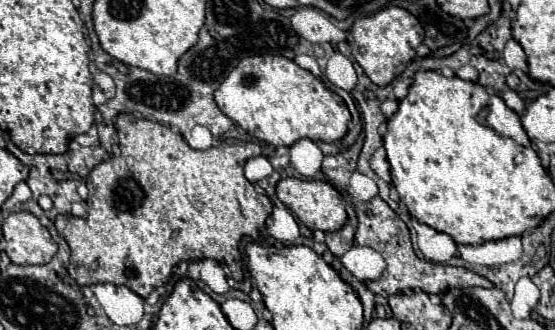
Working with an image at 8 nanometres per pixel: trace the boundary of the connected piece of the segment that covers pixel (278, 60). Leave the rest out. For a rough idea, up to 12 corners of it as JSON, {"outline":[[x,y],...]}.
{"outline":[[287,57],[243,59],[219,109],[271,145],[339,141],[345,101]]}

